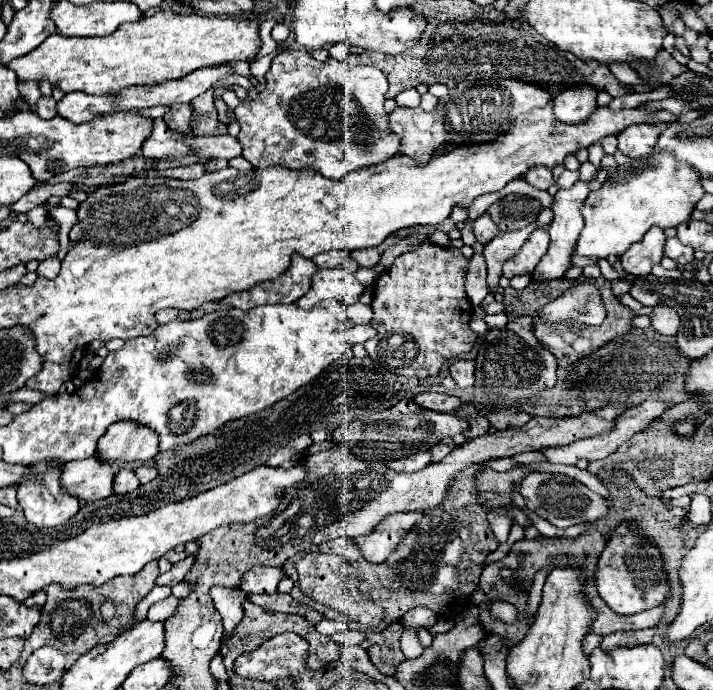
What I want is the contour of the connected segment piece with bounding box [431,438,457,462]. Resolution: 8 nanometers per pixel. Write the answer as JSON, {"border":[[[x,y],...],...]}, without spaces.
{"border":[[[445,438],[445,440],[441,440],[439,444],[435,444],[433,448],[431,448],[431,460],[433,462],[439,462],[439,460],[443,460],[453,448],[455,448],[457,444],[451,440],[451,438]]]}

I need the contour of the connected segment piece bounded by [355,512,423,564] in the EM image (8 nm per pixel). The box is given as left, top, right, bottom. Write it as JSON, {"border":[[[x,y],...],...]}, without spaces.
{"border":[[[399,512],[395,516],[387,516],[369,536],[357,536],[355,542],[361,548],[367,562],[383,564],[391,552],[399,546],[403,536],[419,524],[423,512]]]}

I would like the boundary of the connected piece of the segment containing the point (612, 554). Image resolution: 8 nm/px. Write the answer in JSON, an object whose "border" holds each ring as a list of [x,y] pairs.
{"border":[[[621,524],[609,538],[609,544],[597,562],[597,592],[605,604],[617,614],[637,614],[659,606],[669,598],[669,586],[661,566],[661,554],[653,550],[651,540],[645,540]]]}

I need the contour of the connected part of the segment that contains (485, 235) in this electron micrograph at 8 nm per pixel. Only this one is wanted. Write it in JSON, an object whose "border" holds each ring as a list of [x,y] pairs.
{"border":[[[487,212],[473,222],[473,232],[475,232],[477,242],[481,242],[481,244],[487,244],[487,242],[491,242],[497,234],[501,234],[499,226],[493,222],[493,218],[491,218]]]}

